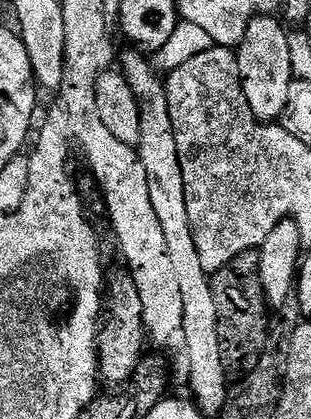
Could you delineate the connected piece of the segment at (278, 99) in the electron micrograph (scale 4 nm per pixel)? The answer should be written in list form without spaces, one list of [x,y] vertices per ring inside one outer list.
[[[256,19],[247,28],[247,36],[238,46],[239,74],[245,91],[245,99],[260,123],[275,123],[282,118],[289,103],[293,88],[290,65],[290,45],[288,34],[283,34],[284,26],[275,19]]]

